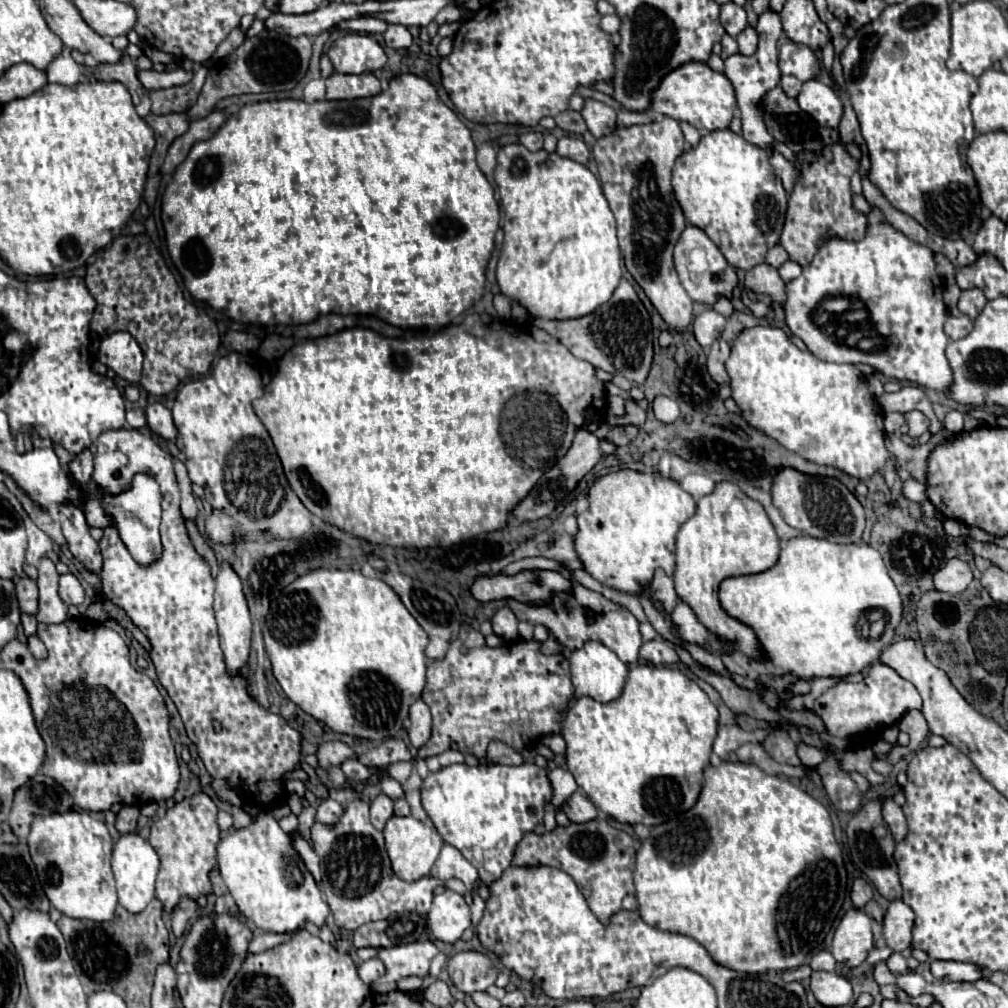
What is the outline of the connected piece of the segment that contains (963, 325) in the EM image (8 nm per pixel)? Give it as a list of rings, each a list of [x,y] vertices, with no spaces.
[[[948,316],[946,324],[944,324],[944,332],[948,334],[950,340],[958,340],[958,338],[964,338],[968,332],[972,330],[972,318],[968,316]]]

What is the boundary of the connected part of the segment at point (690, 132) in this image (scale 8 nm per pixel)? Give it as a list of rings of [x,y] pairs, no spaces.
[[[680,122],[680,128],[682,128],[682,134],[684,134],[684,138],[686,138],[686,142],[688,142],[690,146],[696,146],[696,142],[700,142],[702,134],[700,134],[698,128],[694,128],[694,126],[688,124],[688,122]]]

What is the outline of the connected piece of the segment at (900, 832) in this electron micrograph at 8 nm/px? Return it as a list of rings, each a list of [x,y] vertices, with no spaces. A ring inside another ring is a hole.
[[[888,796],[888,798],[882,800],[882,816],[884,816],[884,820],[886,820],[886,824],[888,824],[894,840],[900,842],[906,836],[908,826],[906,826],[906,816],[904,816],[902,808],[894,802],[892,796]]]

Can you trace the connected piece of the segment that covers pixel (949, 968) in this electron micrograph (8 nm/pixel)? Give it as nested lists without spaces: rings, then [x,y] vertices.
[[[934,960],[930,970],[938,980],[948,980],[948,982],[976,982],[988,976],[986,970],[978,968],[976,964],[966,964],[966,962]]]

